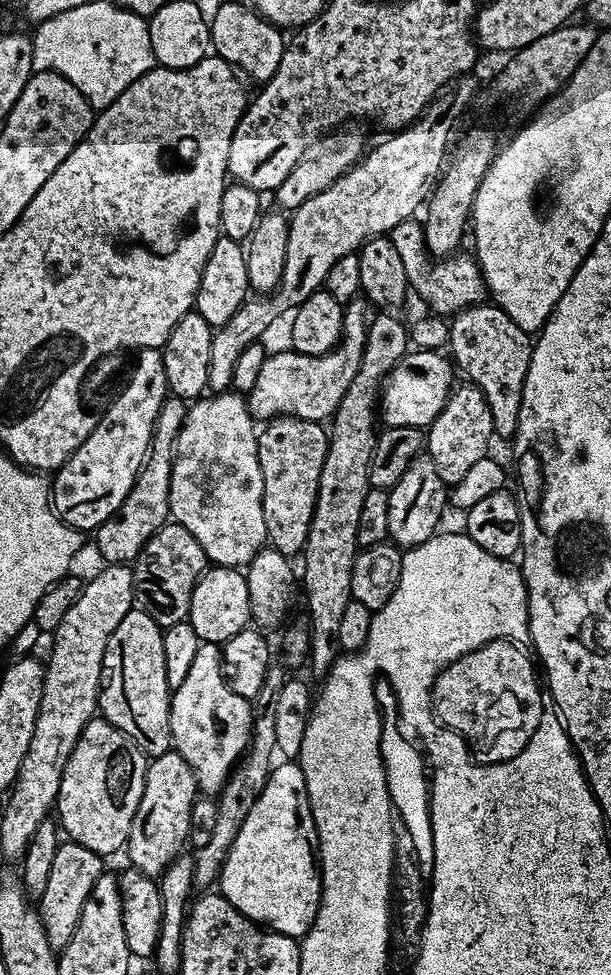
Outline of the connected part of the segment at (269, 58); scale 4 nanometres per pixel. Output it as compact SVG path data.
M220 4L216 13L211 13L211 51L243 73L249 81L252 79L263 82L272 77L274 70L278 70L278 62L282 62L285 43L285 33L261 17L256 9L248 4Z

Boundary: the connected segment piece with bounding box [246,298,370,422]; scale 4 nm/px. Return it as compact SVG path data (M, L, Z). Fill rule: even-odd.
M360 298L345 307L344 334L340 337L340 343L324 356L311 356L295 350L276 352L273 356L272 353L265 355L262 370L258 370L254 386L246 393L248 413L253 421L267 422L278 416L327 421L342 402L346 390L350 390L350 382L354 382L354 374L358 374L360 369L364 337L370 319L368 311L370 312L369 305Z

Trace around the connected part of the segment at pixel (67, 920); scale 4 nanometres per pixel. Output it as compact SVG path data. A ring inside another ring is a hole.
M71 842L59 845L54 854L54 862L51 863L46 890L38 901L40 921L52 949L62 950L70 942L70 938L74 938L74 930L78 930L78 922L82 918L82 906L86 906L86 898L90 898L94 882L98 882L105 870L105 861L94 850L86 850L86 846Z

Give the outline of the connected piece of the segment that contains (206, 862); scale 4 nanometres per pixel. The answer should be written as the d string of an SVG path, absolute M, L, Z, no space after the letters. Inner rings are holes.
M272 714L257 715L254 720L248 750L232 770L227 783L224 784L218 794L214 834L210 834L210 842L206 842L206 846L195 849L192 862L194 866L192 882L197 889L211 889L219 881L220 871L230 854L230 848L234 846L234 840L238 838L238 832L242 830L242 824L246 822L246 814L250 814L254 802L259 798L260 791L264 789L268 776L272 773L274 767L272 755L276 756L277 752L274 716Z

